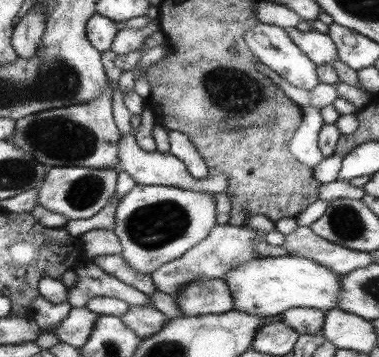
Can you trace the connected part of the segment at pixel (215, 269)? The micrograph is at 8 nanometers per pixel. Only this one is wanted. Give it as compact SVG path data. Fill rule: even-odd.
M228 224L223 226L215 225L204 240L192 246L186 253L183 253L181 258L162 264L149 275L154 289L157 292L173 297L183 286L195 280L195 278L204 276L205 278L222 279L224 274L234 266L242 262L249 262L254 258L260 258L252 250L253 237L258 234L258 231L251 230L244 225L238 227L229 226Z

